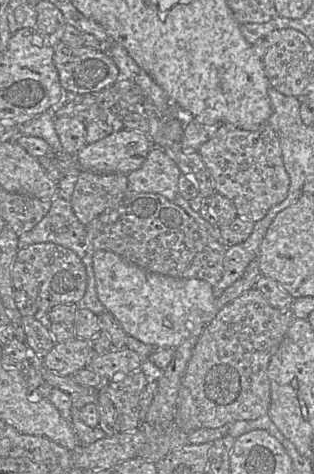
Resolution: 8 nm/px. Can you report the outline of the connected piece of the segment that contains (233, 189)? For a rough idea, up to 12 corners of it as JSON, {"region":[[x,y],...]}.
{"region":[[222,124],[198,152],[215,192],[255,223],[290,177],[268,124]]}

